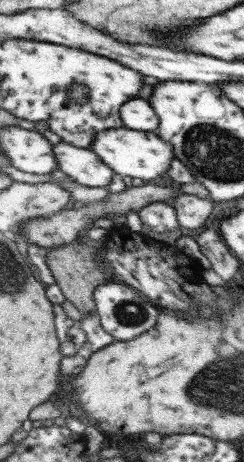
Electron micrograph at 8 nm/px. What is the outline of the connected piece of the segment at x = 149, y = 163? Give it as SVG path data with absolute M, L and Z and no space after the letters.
M125 127L97 133L90 148L97 152L115 173L131 178L138 177L145 183L167 175L173 158L176 157L173 145L159 137L157 132L136 131Z

